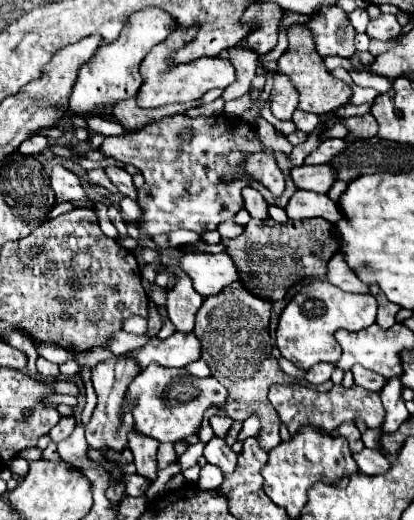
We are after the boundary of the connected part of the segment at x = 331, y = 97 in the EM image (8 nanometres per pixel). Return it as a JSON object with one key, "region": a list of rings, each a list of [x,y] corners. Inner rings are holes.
{"region":[[[293,25],[287,35],[289,35],[289,51],[277,61],[277,65],[279,65],[279,71],[289,75],[297,87],[299,109],[307,111],[307,113],[315,113],[315,115],[327,115],[327,113],[347,105],[351,101],[351,89],[347,83],[343,83],[341,79],[333,77],[327,71],[323,57],[315,51],[313,35],[309,33],[309,29],[305,25]]]}

